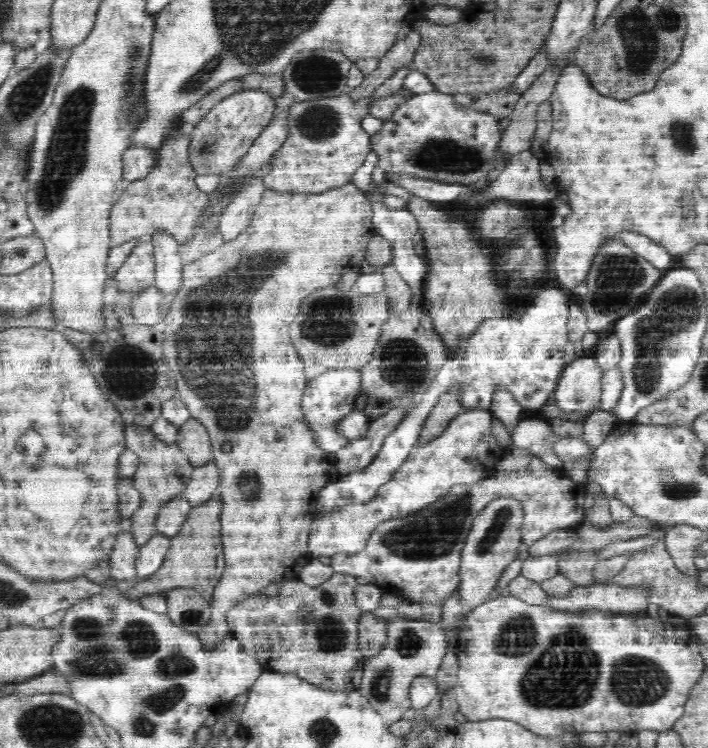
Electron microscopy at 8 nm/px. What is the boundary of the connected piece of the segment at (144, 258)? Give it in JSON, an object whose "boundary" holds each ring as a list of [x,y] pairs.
{"boundary":[[[152,237],[138,240],[116,272],[117,290],[126,294],[125,300],[134,292],[152,286],[155,270],[154,247]]]}

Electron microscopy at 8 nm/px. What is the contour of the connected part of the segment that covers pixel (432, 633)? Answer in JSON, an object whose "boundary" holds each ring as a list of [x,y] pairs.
{"boundary":[[[390,619],[389,639],[385,648],[373,661],[365,664],[359,691],[367,697],[373,709],[386,726],[400,721],[406,710],[411,708],[410,682],[416,676],[428,676],[436,681],[441,660],[446,654],[446,635],[440,623],[429,621]]]}

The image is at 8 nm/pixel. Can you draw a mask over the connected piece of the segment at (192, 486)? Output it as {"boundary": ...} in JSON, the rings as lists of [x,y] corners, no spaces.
{"boundary":[[[211,460],[204,465],[195,467],[183,490],[183,495],[192,507],[206,503],[218,490],[220,476],[216,464]]]}

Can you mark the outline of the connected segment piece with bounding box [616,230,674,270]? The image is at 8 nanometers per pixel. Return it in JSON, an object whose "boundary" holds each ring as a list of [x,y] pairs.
{"boundary":[[[622,230],[616,232],[616,238],[620,238],[626,246],[634,250],[635,254],[639,254],[648,259],[656,268],[667,270],[672,267],[672,258],[674,258],[664,246],[658,245],[649,236],[638,234],[638,232],[630,232],[630,230]]]}

